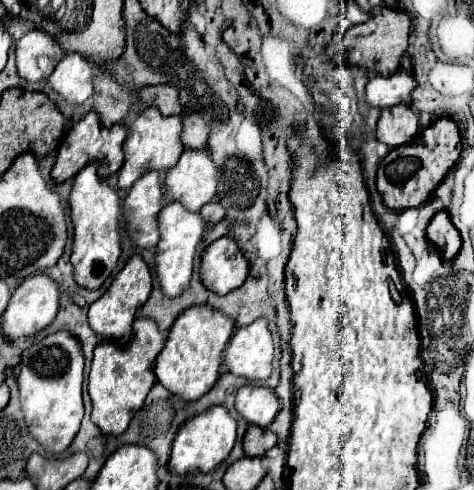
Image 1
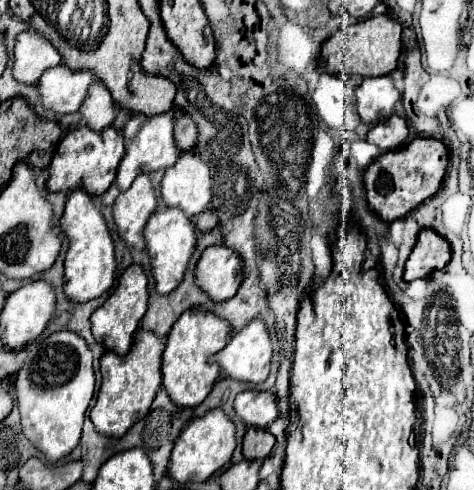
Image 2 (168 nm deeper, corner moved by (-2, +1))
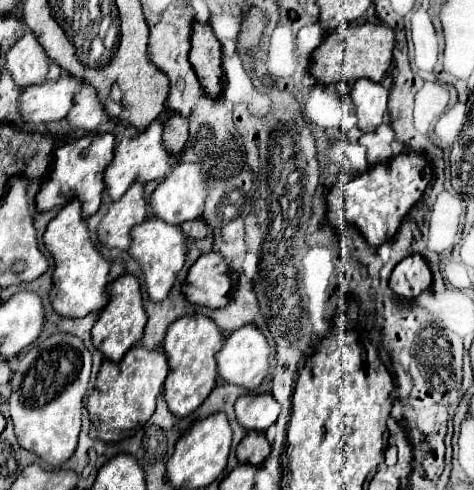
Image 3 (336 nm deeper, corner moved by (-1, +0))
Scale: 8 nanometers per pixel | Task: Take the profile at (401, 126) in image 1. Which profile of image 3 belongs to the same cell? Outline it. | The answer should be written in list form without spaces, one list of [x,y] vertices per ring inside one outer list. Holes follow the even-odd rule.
[[[379,125],[375,131],[371,131],[359,139],[359,143],[363,147],[367,147],[367,159],[371,165],[391,159],[393,141],[395,141],[395,131],[391,129],[391,125]]]

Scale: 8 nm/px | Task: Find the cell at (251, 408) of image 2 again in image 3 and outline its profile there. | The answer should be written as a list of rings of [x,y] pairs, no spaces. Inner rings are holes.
[[[267,393],[263,395],[241,395],[235,401],[235,415],[239,425],[245,429],[265,431],[277,421],[281,405]]]

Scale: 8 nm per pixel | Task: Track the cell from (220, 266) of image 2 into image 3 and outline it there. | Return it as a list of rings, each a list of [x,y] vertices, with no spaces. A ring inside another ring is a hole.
[[[217,251],[201,255],[189,269],[183,293],[187,301],[211,309],[227,305],[227,295],[233,283],[229,277],[229,265],[225,257]]]

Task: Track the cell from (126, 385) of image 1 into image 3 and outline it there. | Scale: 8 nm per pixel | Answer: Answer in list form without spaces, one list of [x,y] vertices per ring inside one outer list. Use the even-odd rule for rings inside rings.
[[[135,345],[119,363],[105,359],[99,369],[95,389],[87,399],[93,437],[101,441],[121,441],[139,425],[145,425],[155,411],[155,399],[163,389],[167,373],[169,365],[161,347],[145,349],[143,345]]]

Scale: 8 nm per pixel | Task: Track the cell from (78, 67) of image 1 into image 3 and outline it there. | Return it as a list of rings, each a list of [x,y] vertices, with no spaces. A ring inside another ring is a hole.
[[[61,75],[57,81],[45,81],[43,85],[25,87],[19,101],[19,111],[23,113],[23,119],[31,123],[65,119],[79,85],[79,79],[71,75]]]

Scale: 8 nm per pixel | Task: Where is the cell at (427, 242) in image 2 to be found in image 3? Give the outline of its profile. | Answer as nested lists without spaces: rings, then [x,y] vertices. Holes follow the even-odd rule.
[[[413,253],[405,257],[391,273],[389,287],[395,295],[403,299],[415,299],[421,291],[431,287],[431,269],[427,265],[427,259],[419,253]]]

